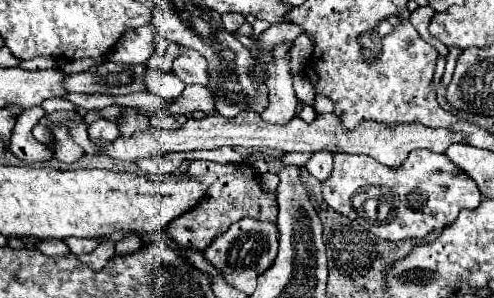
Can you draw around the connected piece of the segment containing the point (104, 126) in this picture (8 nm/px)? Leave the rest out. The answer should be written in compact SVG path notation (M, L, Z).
M123 107L119 117L115 121L109 119L97 119L89 125L89 137L91 139L103 139L103 141L115 141L119 137L119 125L125 121L125 117L139 113L139 109L131 109L131 107Z

